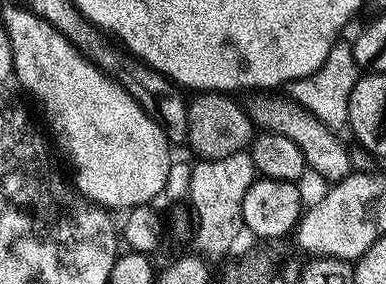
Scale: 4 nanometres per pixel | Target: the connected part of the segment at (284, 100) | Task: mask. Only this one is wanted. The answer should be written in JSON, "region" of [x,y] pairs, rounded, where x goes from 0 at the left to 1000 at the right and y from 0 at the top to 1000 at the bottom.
{"region":[[[668,320],[655,331],[658,342],[642,366],[642,394],[650,426],[671,458],[736,475],[736,489],[756,489],[777,532],[788,532],[801,606],[826,609],[845,634],[845,644],[889,637],[912,602],[907,581],[907,539],[896,528],[891,500],[876,486],[878,472],[868,458],[852,454],[819,405],[808,405],[788,377],[777,377],[751,345],[749,335],[733,335],[720,320]]]}

